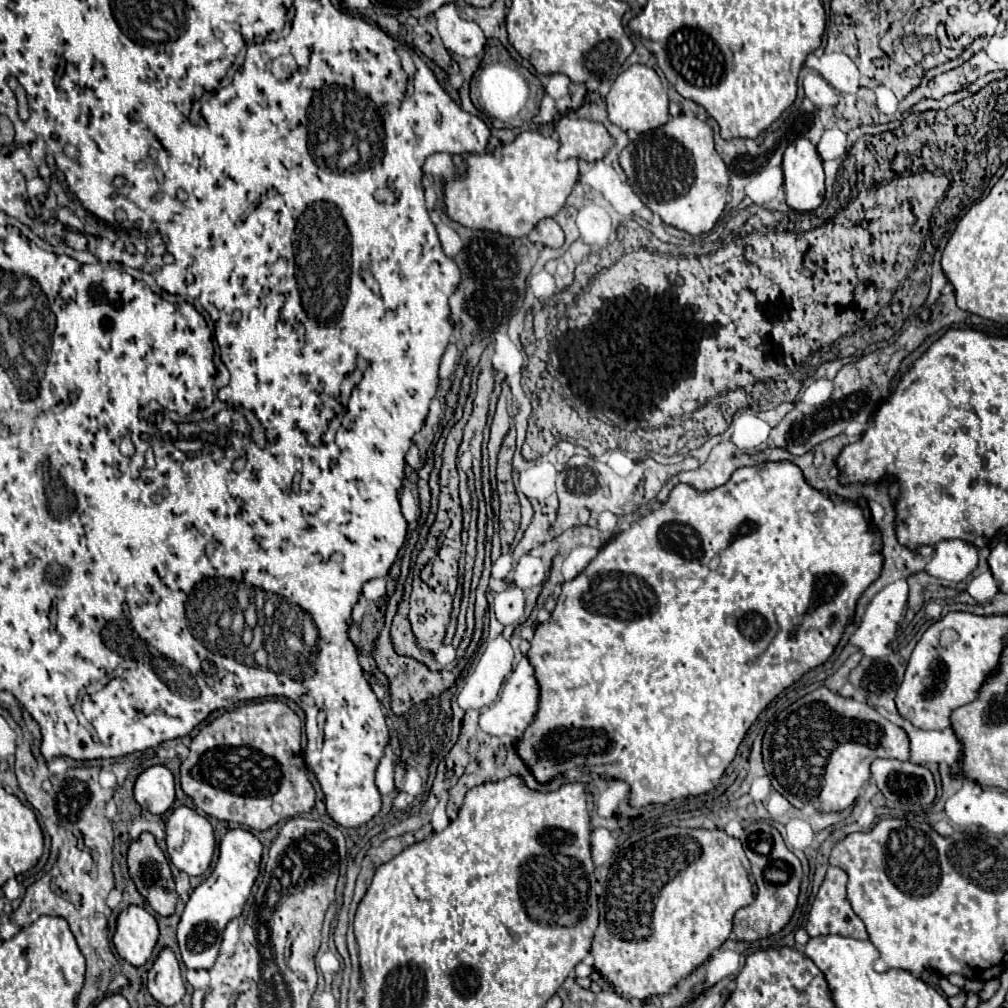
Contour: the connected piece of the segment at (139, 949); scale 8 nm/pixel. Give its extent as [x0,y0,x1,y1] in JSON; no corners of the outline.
[113,906,157,966]

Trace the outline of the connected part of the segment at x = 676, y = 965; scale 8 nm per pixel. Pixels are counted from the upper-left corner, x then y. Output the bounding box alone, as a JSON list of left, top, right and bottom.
[591,826,755,1002]

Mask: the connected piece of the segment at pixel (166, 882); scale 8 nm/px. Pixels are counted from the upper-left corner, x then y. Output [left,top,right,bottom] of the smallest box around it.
[127,834,177,916]

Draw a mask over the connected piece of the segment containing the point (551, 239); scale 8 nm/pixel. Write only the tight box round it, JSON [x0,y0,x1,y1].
[529,218,565,248]

